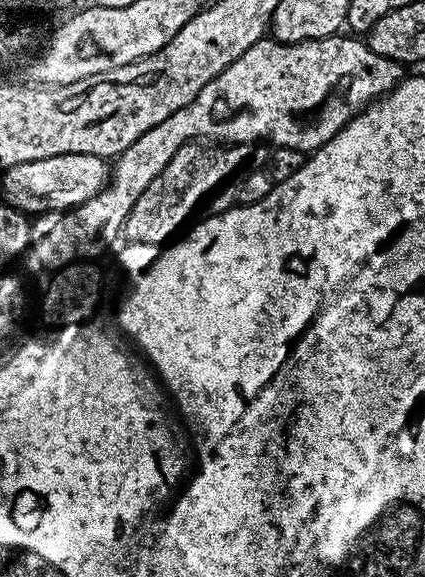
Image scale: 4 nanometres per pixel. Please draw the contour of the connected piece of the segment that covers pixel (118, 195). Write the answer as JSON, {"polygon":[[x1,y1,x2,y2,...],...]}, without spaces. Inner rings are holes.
{"polygon":[[335,35,333,37,325,37,319,41,301,41,300,43,292,43,285,45,282,41,273,39,263,39,256,42,252,47,248,47,248,51,244,51,244,55,240,55,240,59,236,59,224,71,220,71,220,75,216,75,216,79,212,79,212,83,208,83,204,87,204,91,200,91,200,95,196,95,196,99,192,99,192,103,188,103,184,107,180,107,180,111,176,111,172,115,168,115,168,119,164,119,164,123,156,123,156,127,152,127,152,131,144,131,144,135,140,135,140,139,136,139,136,143,132,143,132,147,128,147,113,162,112,176,109,185,105,185,96,196,88,199,88,203,77,205,75,209,63,209,61,211,51,211,49,213,39,213,33,218,30,227,30,247,29,252,34,253,34,257,42,265,47,265,50,271,57,271,71,263,77,262,79,259,94,259,97,253,102,253,117,237,123,232,128,215,132,211,134,201,140,199,140,195,144,191,144,187,148,187,148,183,152,183,152,179,156,179,156,175,160,175,160,171,164,171,164,167,168,167,168,159,172,159,172,155,176,155,176,151,180,151,180,147,184,147,190,141,199,139,209,139,214,143,231,143,233,145,244,145,247,143,258,143,270,133,270,137,274,140,275,146,283,145,284,147,292,147,296,151,307,155,315,153,320,147,324,147,324,143,328,143,328,139,332,139,342,128,346,126,357,114,361,113,371,101,381,99,386,96,390,90,395,89,398,82,404,76,404,69,401,64,392,59,384,59,384,55,376,55,376,51,370,49,369,44,365,40,359,39,354,35]]}

